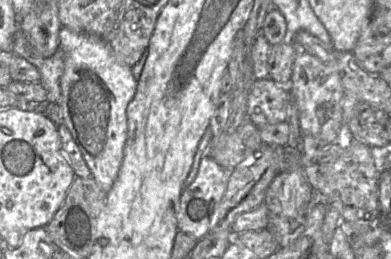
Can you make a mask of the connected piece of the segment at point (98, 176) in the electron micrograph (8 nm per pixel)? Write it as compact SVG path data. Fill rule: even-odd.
M66 27L60 29L59 38L65 61L60 78L61 120L78 145L92 177L108 193L122 164L128 132L126 110L136 93L137 81L132 68L121 63L99 38Z

